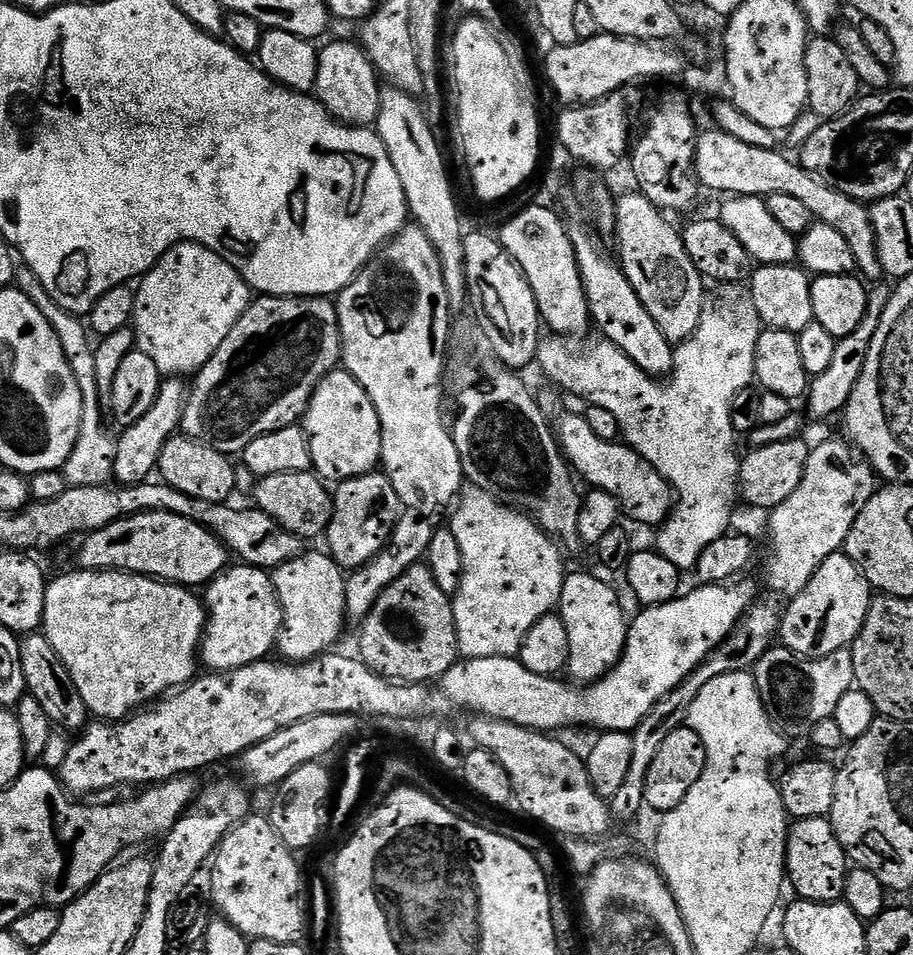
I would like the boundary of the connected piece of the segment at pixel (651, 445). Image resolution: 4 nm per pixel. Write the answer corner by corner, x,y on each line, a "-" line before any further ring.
740,290
733,296
728,296
716,309
706,310
702,314
700,319
700,325
698,330
694,330
694,334
685,340
683,344
679,345
674,351
674,366
669,373
667,379
662,381
661,379
650,377
644,370
637,366
632,359
628,358
613,343
603,338
596,340
588,340
589,338
576,338
561,336
559,334
545,335
537,348
536,352
536,364
539,365
543,374
552,382
558,384
564,391
586,401
589,407
600,408
613,414
614,418
617,418
621,430
621,435
625,440
625,443
629,447
635,449
636,452
642,454
644,458
671,485
676,501
673,503
672,515
665,520
659,527
659,532
656,538
655,549
662,554
664,558
669,559
674,563
674,566
678,566
682,572
688,572
695,569
698,558
701,557
701,552
710,544
710,542
717,541
718,538
727,535
729,531
730,516
732,510
729,507
730,504
735,502
738,492
739,477
740,477
740,461
739,455
733,453
734,439
736,439
736,433
733,430
733,423
730,421
730,403
733,401
734,394
738,394
738,390
749,387
756,379
756,367
754,366
754,354
756,353
756,347
758,346
758,338
762,331
762,321
758,314
758,310
755,308
755,304
752,301
751,295
740,293

